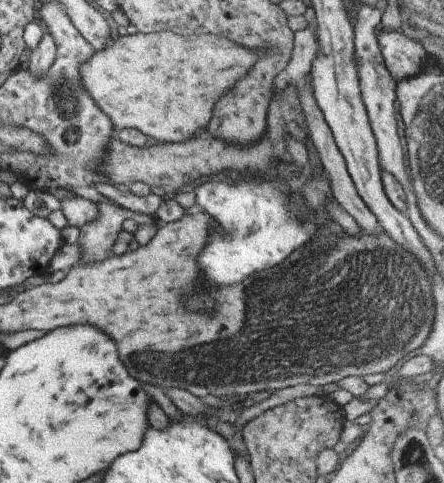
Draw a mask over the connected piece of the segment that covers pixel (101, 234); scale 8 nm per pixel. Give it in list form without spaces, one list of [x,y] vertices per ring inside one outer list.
[[[109,200],[97,202],[98,216],[88,222],[86,226],[82,226],[76,246],[82,248],[82,258],[80,258],[80,266],[86,266],[90,262],[104,262],[106,258],[110,258],[110,250],[114,248],[118,233],[123,228],[123,222],[126,219],[132,219],[138,225],[147,223],[154,224],[156,229],[160,228],[160,222],[151,215],[140,214],[120,205],[112,204]]]

